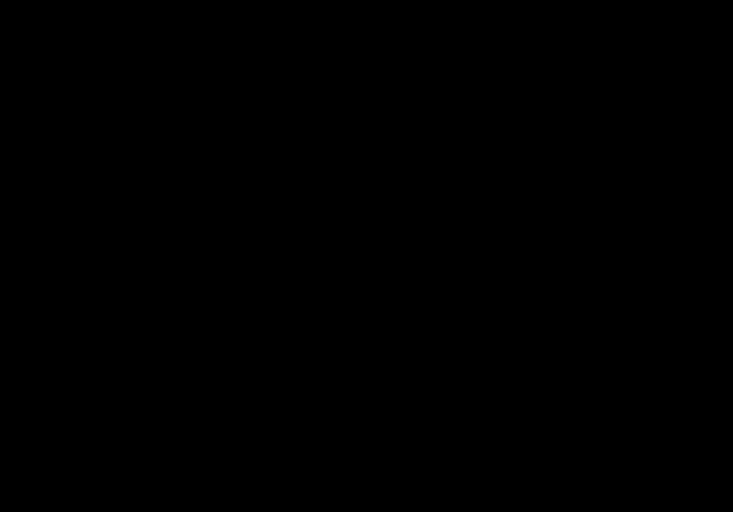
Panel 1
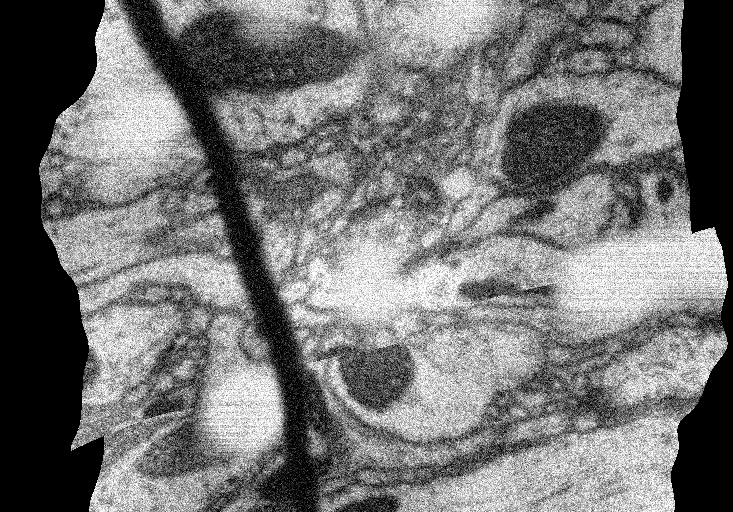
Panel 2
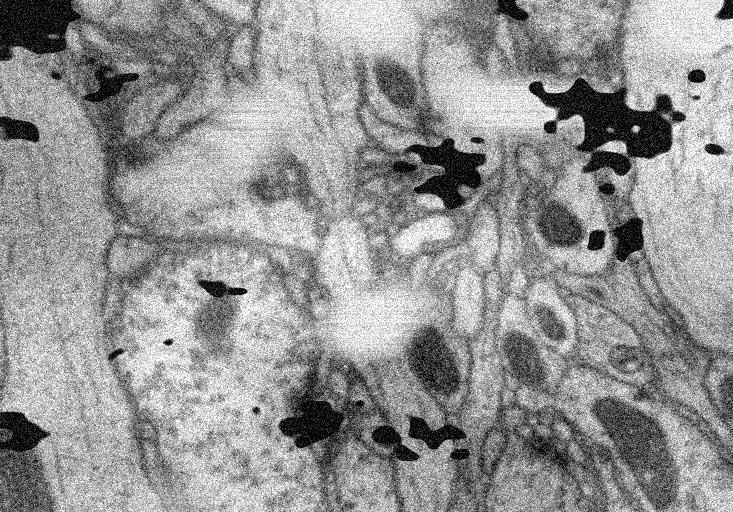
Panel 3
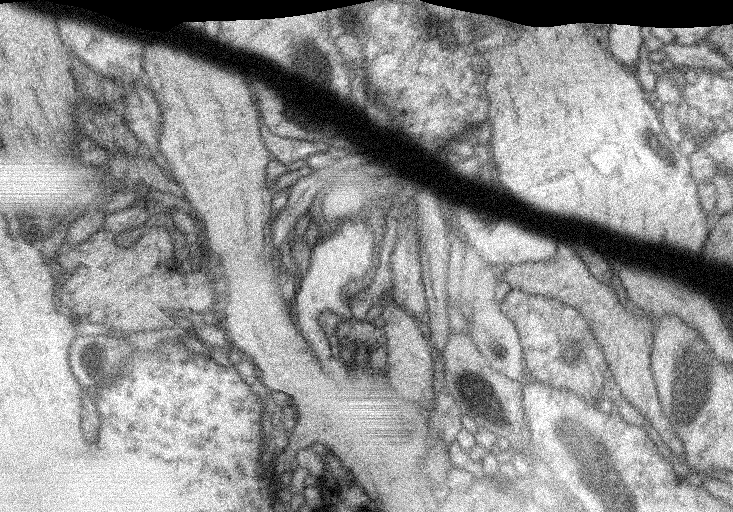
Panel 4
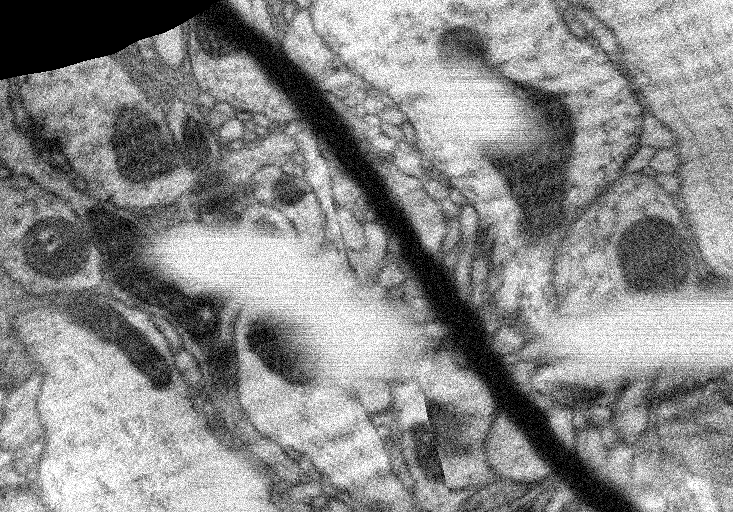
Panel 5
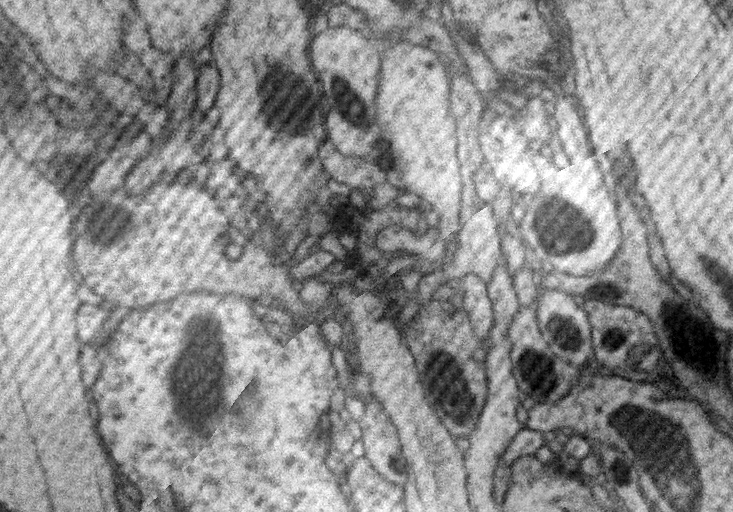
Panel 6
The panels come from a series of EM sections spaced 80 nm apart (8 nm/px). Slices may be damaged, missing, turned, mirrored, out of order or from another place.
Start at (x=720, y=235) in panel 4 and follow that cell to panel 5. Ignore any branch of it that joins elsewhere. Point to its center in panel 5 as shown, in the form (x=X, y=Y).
(x=18, y=428)

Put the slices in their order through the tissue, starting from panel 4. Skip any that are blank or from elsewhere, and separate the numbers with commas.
4, 3, 6, 2, 5

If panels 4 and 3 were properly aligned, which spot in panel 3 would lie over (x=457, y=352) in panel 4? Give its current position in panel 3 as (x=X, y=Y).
(x=514, y=317)

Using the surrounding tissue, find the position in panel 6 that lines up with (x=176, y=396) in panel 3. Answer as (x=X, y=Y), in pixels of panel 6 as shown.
(x=164, y=457)

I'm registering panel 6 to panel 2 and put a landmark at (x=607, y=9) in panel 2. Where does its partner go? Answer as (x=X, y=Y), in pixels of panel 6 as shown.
(x=155, y=69)

